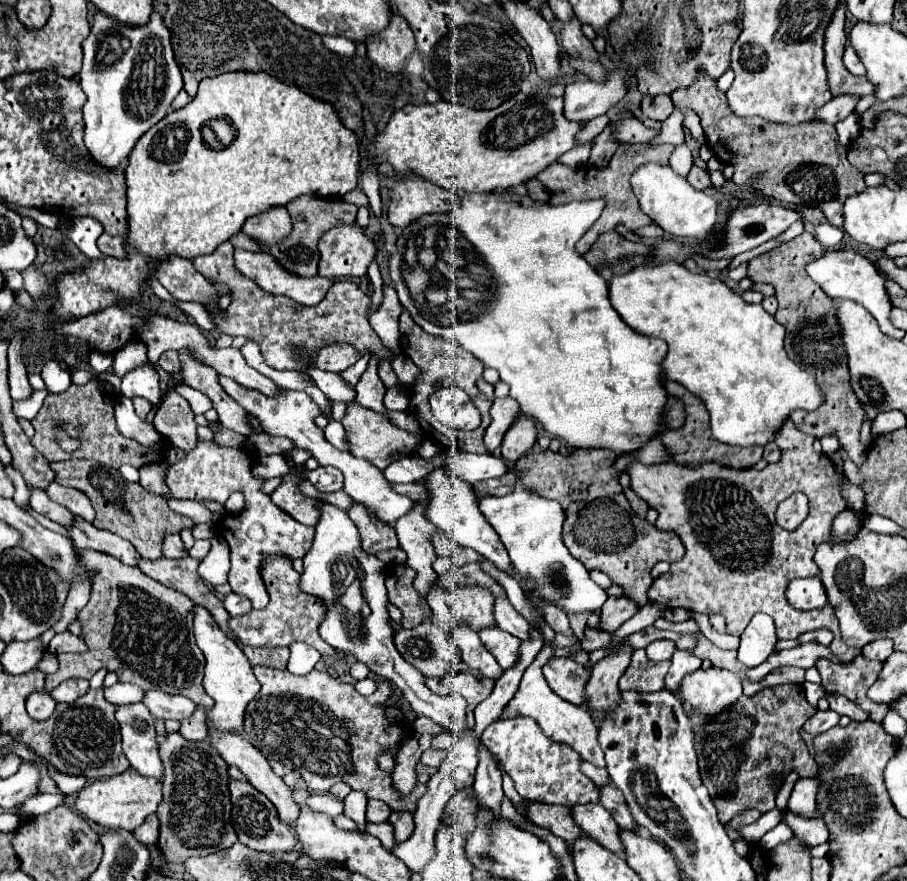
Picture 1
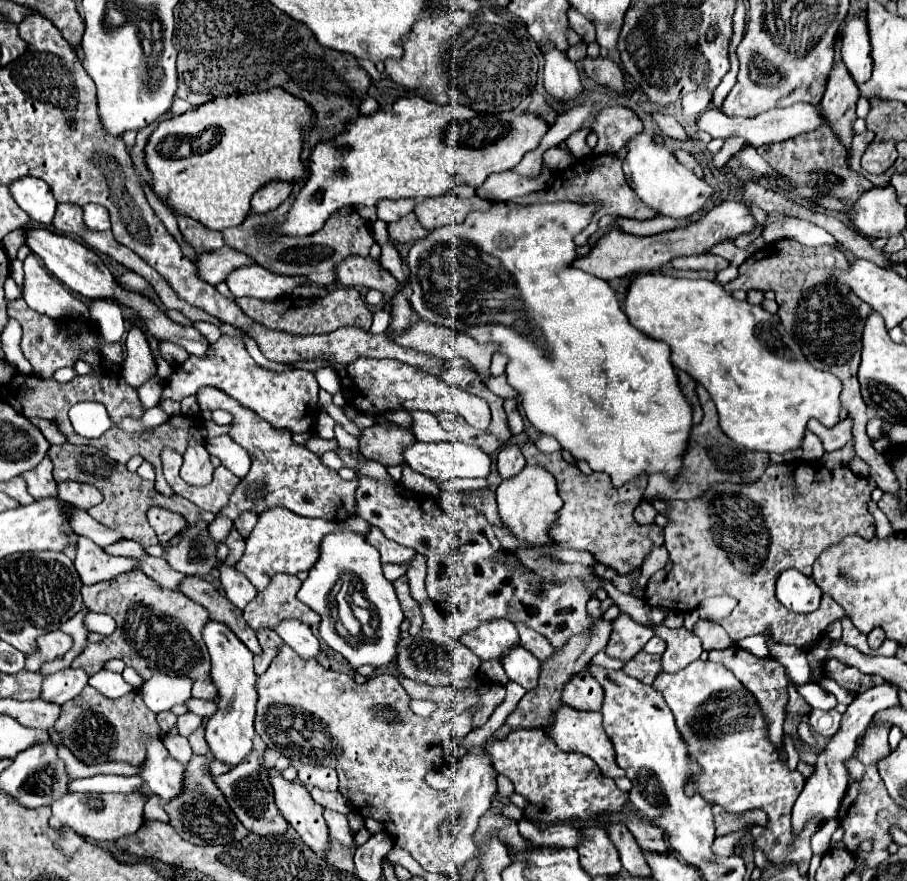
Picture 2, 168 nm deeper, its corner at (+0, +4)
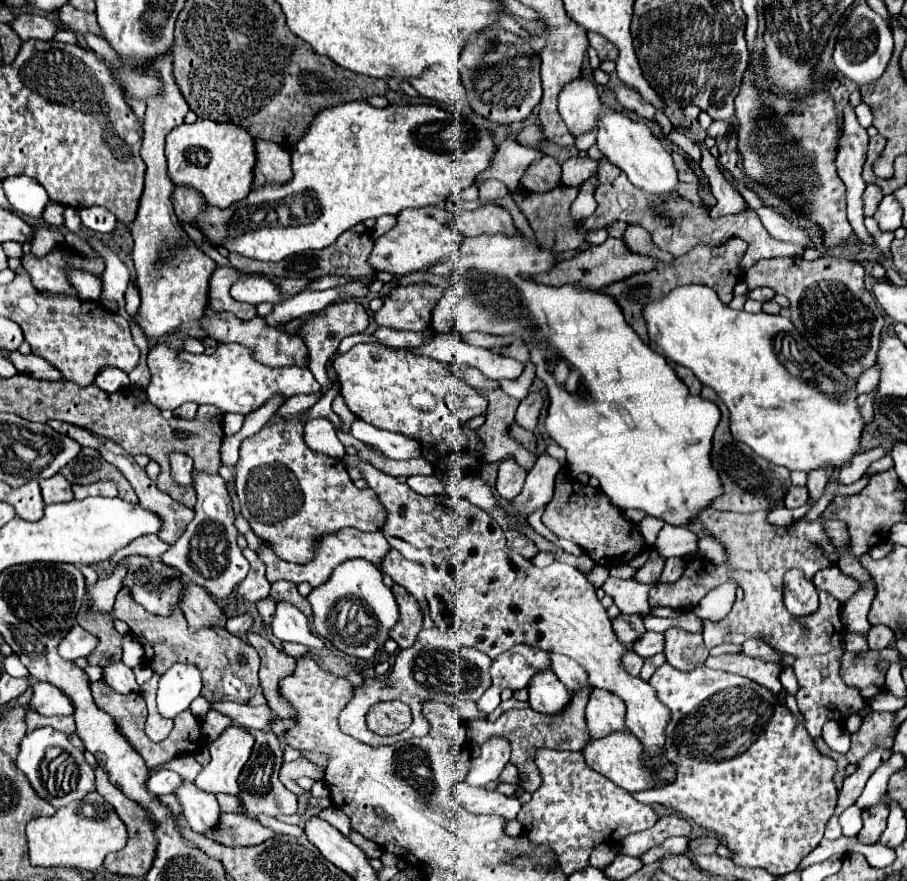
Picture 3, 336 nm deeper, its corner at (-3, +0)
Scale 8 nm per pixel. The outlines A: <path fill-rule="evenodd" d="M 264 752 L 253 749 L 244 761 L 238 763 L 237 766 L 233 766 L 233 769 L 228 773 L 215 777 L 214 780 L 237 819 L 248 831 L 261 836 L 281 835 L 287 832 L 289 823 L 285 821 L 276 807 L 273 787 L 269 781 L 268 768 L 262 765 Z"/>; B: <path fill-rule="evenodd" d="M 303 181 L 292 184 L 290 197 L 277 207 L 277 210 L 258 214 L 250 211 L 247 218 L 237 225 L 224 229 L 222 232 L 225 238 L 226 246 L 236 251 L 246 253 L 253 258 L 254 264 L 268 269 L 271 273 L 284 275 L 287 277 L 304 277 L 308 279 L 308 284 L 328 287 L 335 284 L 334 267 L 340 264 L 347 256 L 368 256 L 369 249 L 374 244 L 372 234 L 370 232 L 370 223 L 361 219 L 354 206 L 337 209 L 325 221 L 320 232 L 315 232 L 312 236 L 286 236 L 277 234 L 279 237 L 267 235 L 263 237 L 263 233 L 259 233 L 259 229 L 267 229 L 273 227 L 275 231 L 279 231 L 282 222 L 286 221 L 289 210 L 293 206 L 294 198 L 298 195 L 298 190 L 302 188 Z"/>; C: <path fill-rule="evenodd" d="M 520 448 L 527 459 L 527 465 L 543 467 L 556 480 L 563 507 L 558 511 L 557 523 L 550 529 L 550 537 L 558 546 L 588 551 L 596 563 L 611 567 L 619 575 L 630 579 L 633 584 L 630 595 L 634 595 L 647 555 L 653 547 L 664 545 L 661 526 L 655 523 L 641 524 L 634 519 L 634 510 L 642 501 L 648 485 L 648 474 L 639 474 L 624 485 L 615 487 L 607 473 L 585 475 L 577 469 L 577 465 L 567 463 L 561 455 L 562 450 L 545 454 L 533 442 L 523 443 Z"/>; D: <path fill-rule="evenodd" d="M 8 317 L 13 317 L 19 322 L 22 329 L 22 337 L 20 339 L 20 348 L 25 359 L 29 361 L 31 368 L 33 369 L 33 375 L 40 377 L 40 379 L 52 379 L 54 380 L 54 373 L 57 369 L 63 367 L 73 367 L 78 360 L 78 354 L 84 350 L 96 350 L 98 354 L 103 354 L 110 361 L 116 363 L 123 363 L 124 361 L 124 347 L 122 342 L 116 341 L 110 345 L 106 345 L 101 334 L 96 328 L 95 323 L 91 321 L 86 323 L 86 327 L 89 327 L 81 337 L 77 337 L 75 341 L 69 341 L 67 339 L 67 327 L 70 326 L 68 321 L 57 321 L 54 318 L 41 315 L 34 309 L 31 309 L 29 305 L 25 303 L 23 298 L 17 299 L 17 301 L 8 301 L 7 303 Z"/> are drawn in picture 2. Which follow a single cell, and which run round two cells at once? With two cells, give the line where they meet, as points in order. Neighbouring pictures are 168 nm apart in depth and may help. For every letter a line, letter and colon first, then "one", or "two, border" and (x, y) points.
A: one
B: one
C: one
D: one

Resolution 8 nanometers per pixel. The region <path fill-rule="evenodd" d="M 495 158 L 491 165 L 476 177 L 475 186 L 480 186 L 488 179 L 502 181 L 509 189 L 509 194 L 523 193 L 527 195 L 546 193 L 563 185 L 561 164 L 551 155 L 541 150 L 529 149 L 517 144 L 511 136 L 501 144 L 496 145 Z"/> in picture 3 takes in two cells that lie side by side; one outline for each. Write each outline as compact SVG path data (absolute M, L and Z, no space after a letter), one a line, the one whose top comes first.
M512 136L496 145L496 148L495 158L491 165L476 177L475 186L482 185L488 179L496 179L508 187L509 194L516 195L520 193L520 178L544 153L517 144Z
M543 154L535 160L520 178L520 193L532 195L546 193L563 185L561 164L551 155Z

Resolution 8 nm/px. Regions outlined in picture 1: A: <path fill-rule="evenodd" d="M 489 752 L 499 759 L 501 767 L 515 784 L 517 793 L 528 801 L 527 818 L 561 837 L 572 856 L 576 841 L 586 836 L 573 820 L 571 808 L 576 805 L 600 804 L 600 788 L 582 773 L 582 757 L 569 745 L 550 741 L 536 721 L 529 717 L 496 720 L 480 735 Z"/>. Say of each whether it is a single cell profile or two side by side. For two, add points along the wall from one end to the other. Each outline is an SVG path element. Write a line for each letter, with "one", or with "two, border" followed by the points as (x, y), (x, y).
A: two, border (528, 802), (562, 804), (570, 808)

